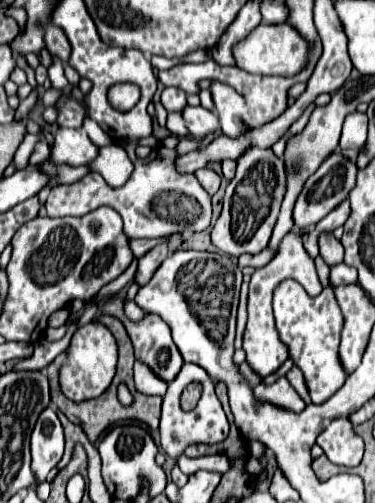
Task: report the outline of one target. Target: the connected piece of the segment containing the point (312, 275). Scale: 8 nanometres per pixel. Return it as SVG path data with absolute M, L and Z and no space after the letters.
M297 231L285 235L285 239L279 245L277 257L271 263L267 263L265 267L255 269L255 273L251 275L251 283L249 283L249 303L247 303L249 317L247 317L247 327L243 333L243 351L245 351L245 361L249 363L249 367L261 377L275 373L281 367L281 363L289 357L285 345L281 345L281 341L279 341L275 321L273 321L273 309L271 309L273 291L283 279L295 279L297 283L303 285L303 289L307 289L309 295L319 295L323 289L323 285L317 277L317 271L315 271L315 263L305 253L303 237Z

